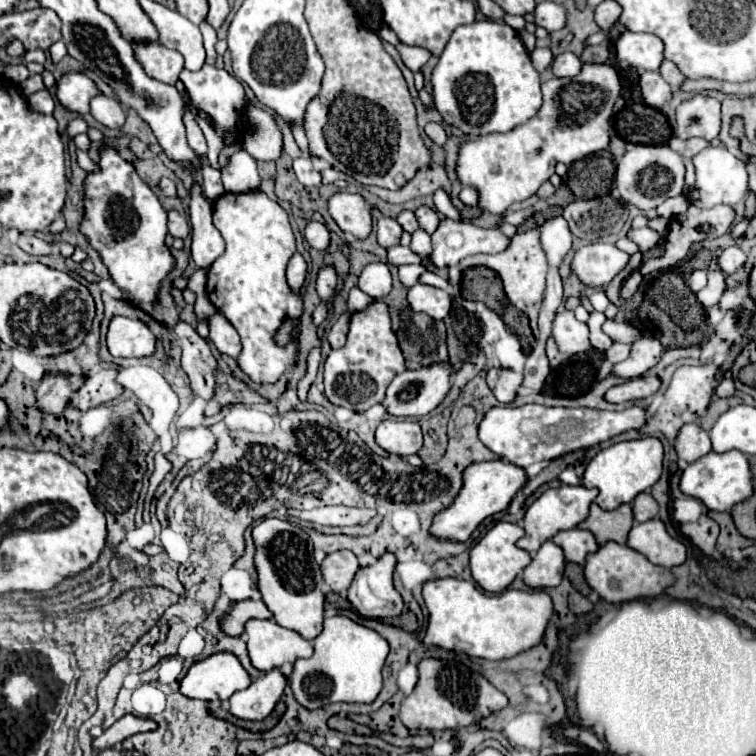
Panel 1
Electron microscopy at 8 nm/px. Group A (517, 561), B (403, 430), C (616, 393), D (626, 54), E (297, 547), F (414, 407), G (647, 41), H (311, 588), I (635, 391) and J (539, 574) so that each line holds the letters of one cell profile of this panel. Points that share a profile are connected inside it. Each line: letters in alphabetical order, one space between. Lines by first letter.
A
B
C I
D G
E H
F
J

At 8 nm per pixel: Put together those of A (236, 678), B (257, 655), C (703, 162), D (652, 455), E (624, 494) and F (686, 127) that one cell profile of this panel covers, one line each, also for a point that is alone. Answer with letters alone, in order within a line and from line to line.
A
B
C
D E
F

